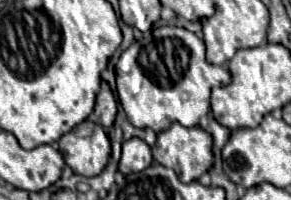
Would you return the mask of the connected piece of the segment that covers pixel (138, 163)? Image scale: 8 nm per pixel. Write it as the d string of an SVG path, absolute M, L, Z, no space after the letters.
M131 138L131 140L123 142L123 154L119 160L119 172L121 174L141 172L147 166L151 166L151 162L153 162L151 148L141 138Z

